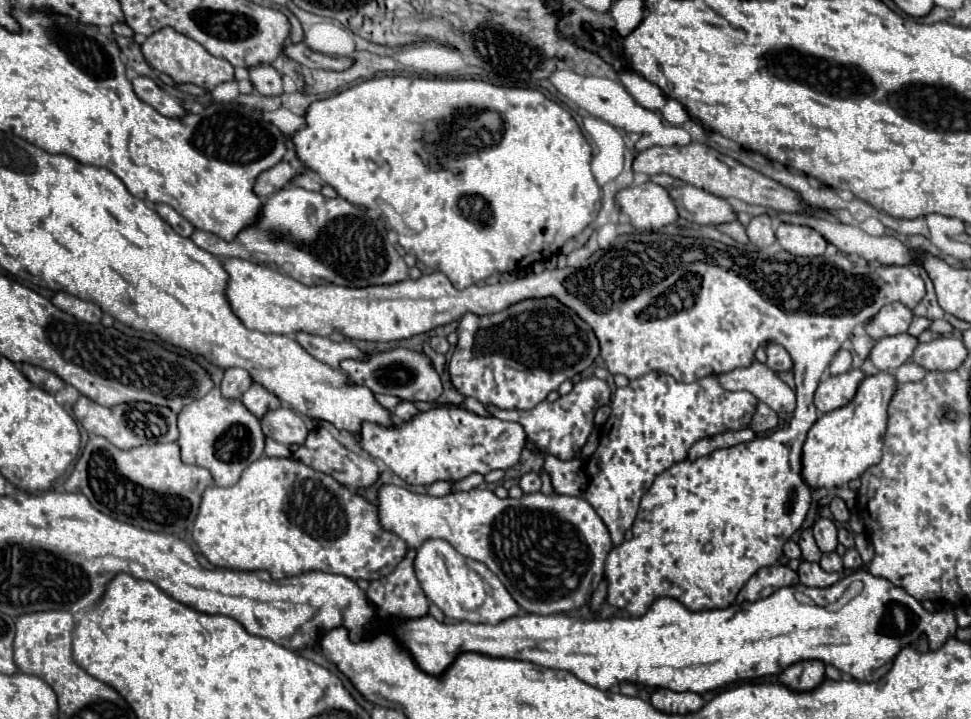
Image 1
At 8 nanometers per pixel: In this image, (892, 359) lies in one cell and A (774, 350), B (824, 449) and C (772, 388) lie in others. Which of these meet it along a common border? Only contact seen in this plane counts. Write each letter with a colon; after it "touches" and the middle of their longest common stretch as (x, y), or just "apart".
A: apart
B: touches (884, 371)
C: apart

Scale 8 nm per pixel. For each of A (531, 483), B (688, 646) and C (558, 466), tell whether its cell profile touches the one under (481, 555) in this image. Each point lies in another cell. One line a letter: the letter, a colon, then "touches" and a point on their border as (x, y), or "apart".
A: touches (532, 492)
B: touches (542, 614)
C: touches (568, 494)

